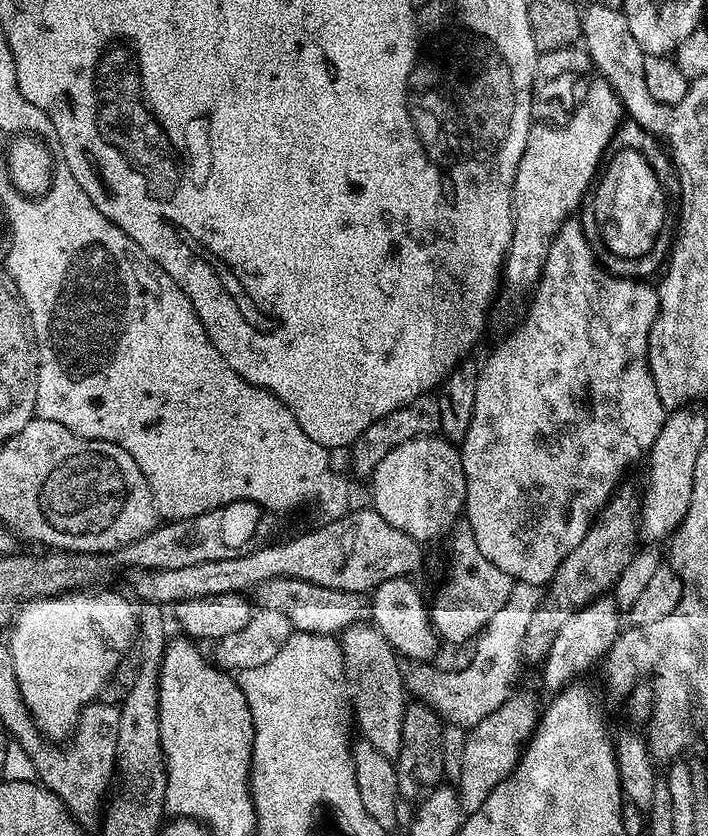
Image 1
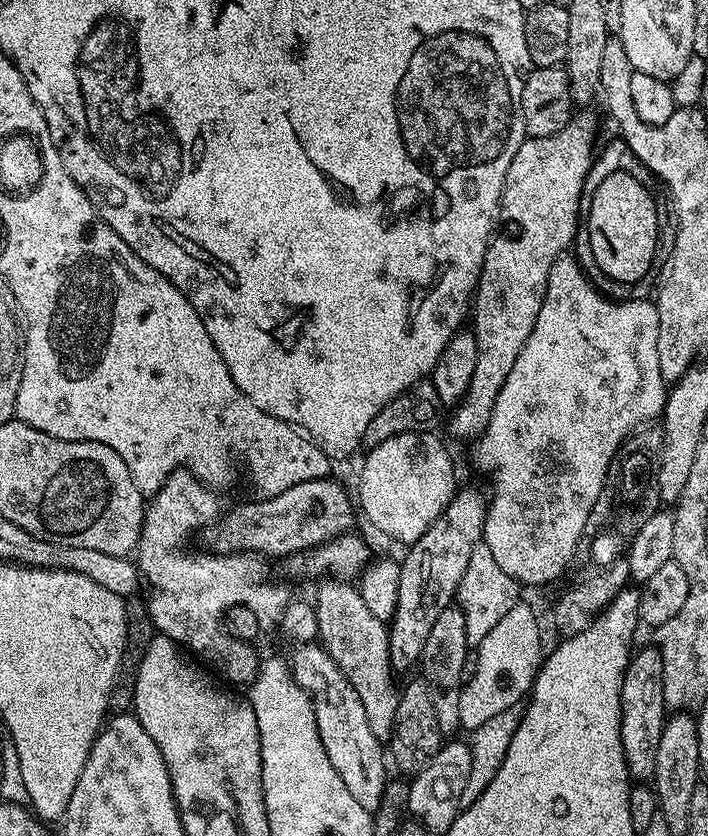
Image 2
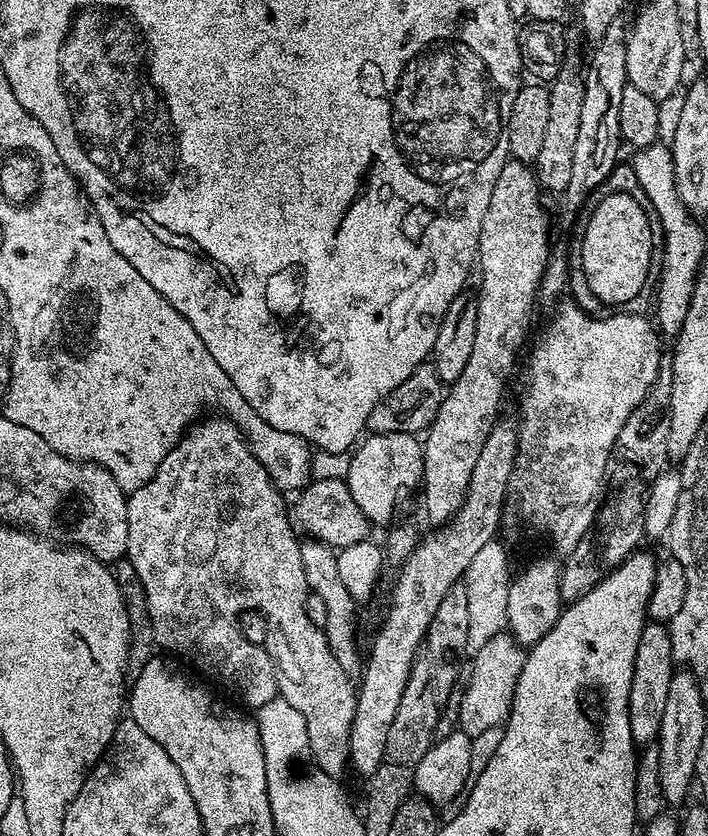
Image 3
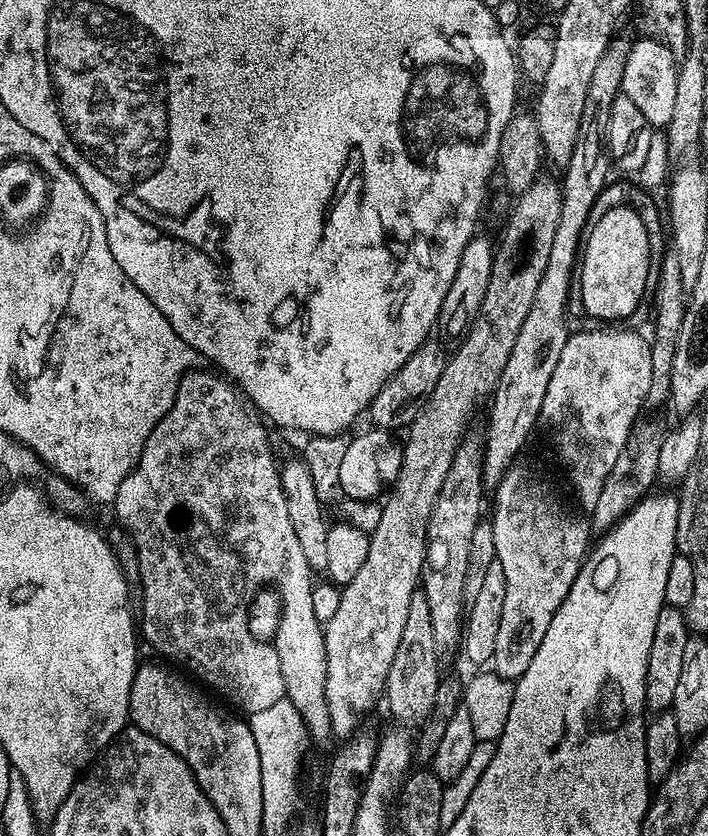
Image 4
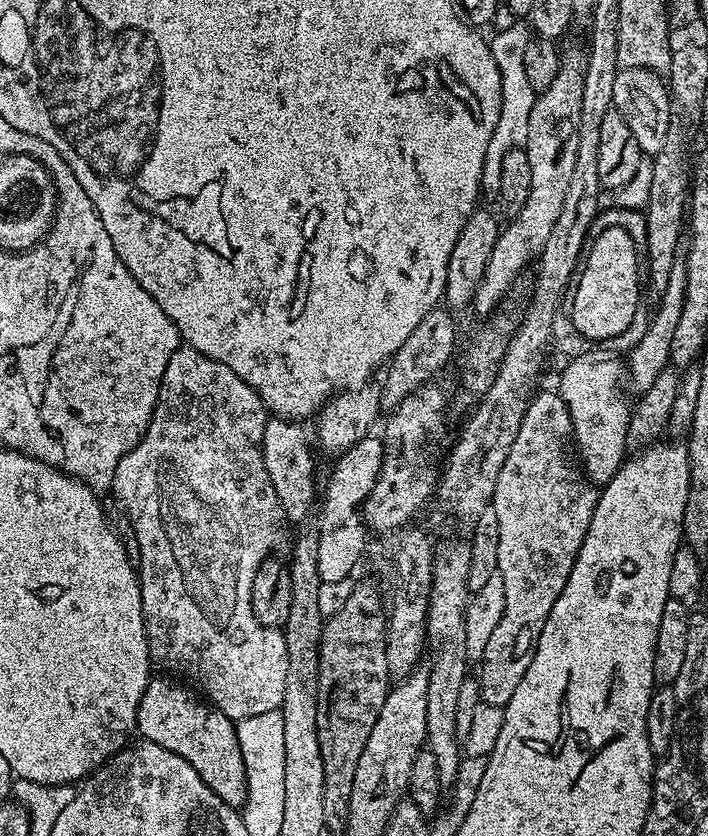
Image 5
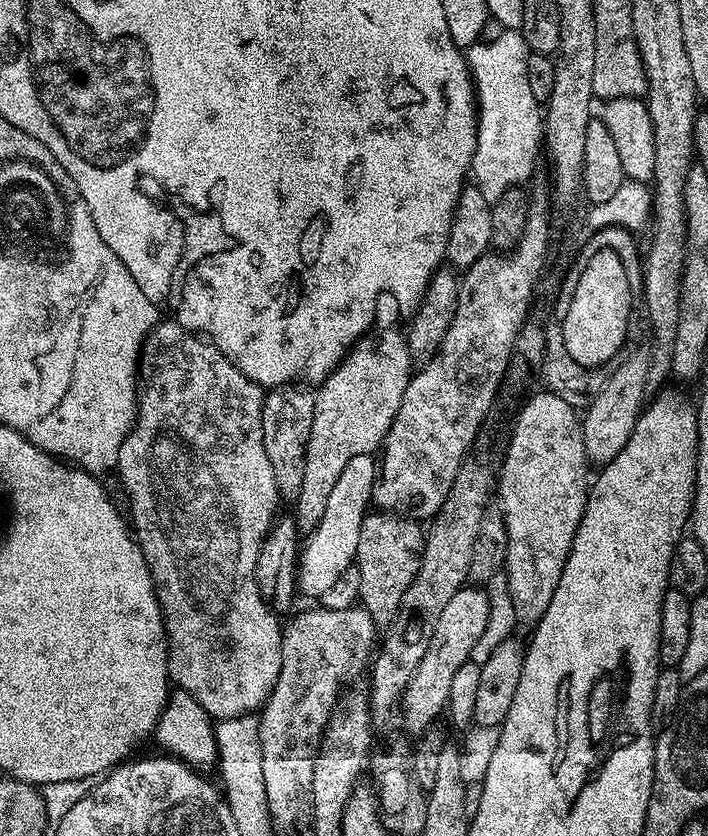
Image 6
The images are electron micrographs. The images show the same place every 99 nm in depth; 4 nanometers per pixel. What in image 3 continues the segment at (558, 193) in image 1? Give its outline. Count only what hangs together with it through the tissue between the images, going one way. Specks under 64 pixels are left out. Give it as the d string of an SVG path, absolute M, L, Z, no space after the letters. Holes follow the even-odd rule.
M509 159L494 182L494 194L490 194L490 206L486 206L486 218L482 218L480 246L478 249L478 276L480 272L480 292L477 300L477 326L474 335L474 350L466 361L466 368L443 393L437 416L426 429L422 440L424 450L424 512L429 525L439 526L452 519L466 498L470 486L470 474L478 462L478 454L490 438L490 430L501 415L500 403L504 400L504 387L512 376L516 355L528 336L532 324L532 311L538 305L542 274L550 259L548 252L548 212L540 205L542 189L537 183L533 169L525 161Z

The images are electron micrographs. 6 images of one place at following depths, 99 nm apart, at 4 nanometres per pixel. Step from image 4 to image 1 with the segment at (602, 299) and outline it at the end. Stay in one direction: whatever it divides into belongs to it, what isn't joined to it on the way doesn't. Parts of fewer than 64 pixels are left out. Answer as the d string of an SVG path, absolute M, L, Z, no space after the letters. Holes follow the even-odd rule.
M631 122L621 123L600 159L600 170L591 193L592 212L596 217L592 222L592 236L588 239L596 240L592 251L614 276L648 278L651 272L659 273L672 246L678 224L664 226L662 238L658 238L658 244L650 256L640 262L630 262L632 256L640 256L640 252L652 244L652 232L656 232L656 224L660 224L660 188L656 188L656 180L652 180L650 166L660 172L660 178L668 178L670 188L678 188L676 165L672 163L663 143L642 126Z

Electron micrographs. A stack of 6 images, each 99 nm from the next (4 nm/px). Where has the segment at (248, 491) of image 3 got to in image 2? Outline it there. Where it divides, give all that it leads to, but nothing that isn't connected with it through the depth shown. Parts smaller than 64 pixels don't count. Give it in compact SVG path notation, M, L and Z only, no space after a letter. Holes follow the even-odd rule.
M187 470L169 474L167 482L147 501L136 565L151 588L146 607L153 627L181 647L190 648L198 658L208 656L218 664L230 664L230 640L218 638L218 632L214 632L214 618L227 615L230 598L246 600L246 607L258 614L261 629L268 630L279 625L290 595L286 585L265 578L260 570L261 559L253 553L222 555L185 550L186 538L196 527L207 526L221 515L220 500L212 492ZM313 642L310 644L302 644L291 649L292 660L290 659L290 667L292 670L292 677L296 679L296 684L302 686L302 690L308 692L308 696L312 700L314 706L314 718L316 719L316 725L318 726L318 738L322 738L322 746L326 750L326 758L330 758L330 762L334 766L334 770L338 770L338 774L342 778L342 782L346 782L346 790L350 790L350 794L354 794L354 798L365 810L371 813L376 813L380 808L382 802L382 794L384 793L384 787L388 785L390 779L390 773L388 768L384 765L384 756L386 760L386 748L382 741L374 734L374 730L370 730L370 722L366 722L366 709L362 706L362 698L358 698L358 694L354 691L354 686L350 686L350 682L346 678L346 674L342 674L342 670L334 662L334 658L330 658L330 654L319 643Z

